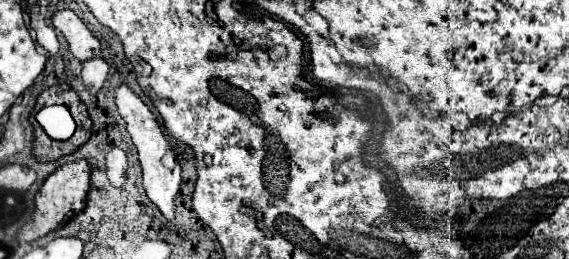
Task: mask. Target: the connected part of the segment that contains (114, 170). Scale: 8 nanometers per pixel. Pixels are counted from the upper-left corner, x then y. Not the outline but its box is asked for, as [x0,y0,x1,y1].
[107,149,127,187]

